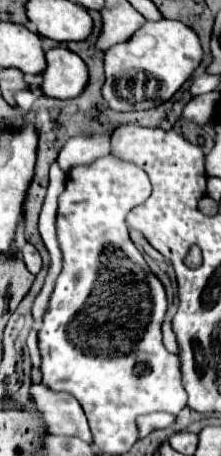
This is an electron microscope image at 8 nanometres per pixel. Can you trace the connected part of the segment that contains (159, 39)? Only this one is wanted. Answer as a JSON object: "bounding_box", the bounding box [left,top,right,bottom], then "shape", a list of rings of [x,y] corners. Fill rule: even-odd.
{"bounding_box":[102,20,202,112],"shape":[[[178,20],[146,22],[132,34],[130,40],[112,46],[104,52],[106,82],[102,96],[116,112],[146,110],[164,104],[198,68],[202,60],[202,48],[196,32]]]}

